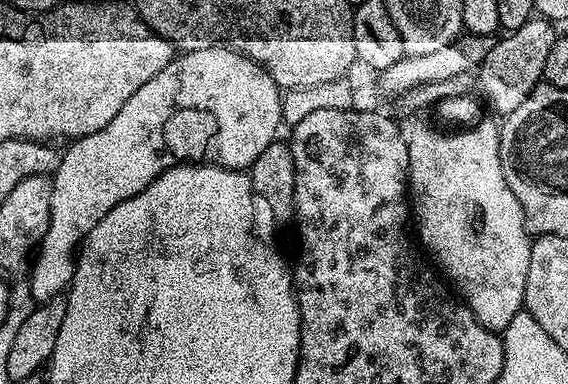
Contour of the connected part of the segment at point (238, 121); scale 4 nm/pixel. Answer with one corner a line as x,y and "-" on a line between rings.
224,45
199,49
198,51
187,51
180,58
173,58
163,69
163,73
155,73
155,77
151,77
151,81
147,81
147,85
143,85
143,89
138,89
127,101
127,105
123,105
123,109
119,109
119,113
115,113
115,117
111,117
111,121
107,121
107,125
103,129
99,129
99,133
91,133
82,139
72,140
66,146
69,148
64,148
61,163
51,176
53,181
51,221
47,225
47,233
43,237
40,247
37,248
27,272
29,291
33,294
34,299
32,302
40,305
49,299
58,298
73,281
79,248
81,242
87,237
87,233
91,233
91,229
95,229
95,225
99,225
99,221
103,221
103,217
107,217
107,213
111,213
111,209
115,209
115,205
119,205
123,201
135,197
143,189
147,189
147,185
151,185
151,181
155,181
155,177
159,177
167,169
178,165
216,165
218,167
230,167
233,171
245,171
252,167
255,157
259,157
259,153
263,153
263,149
267,149
267,145
275,142
278,138
277,130
283,127
281,117
282,98
282,88
278,87
276,81
254,59
247,58
239,51
232,51
231,48

